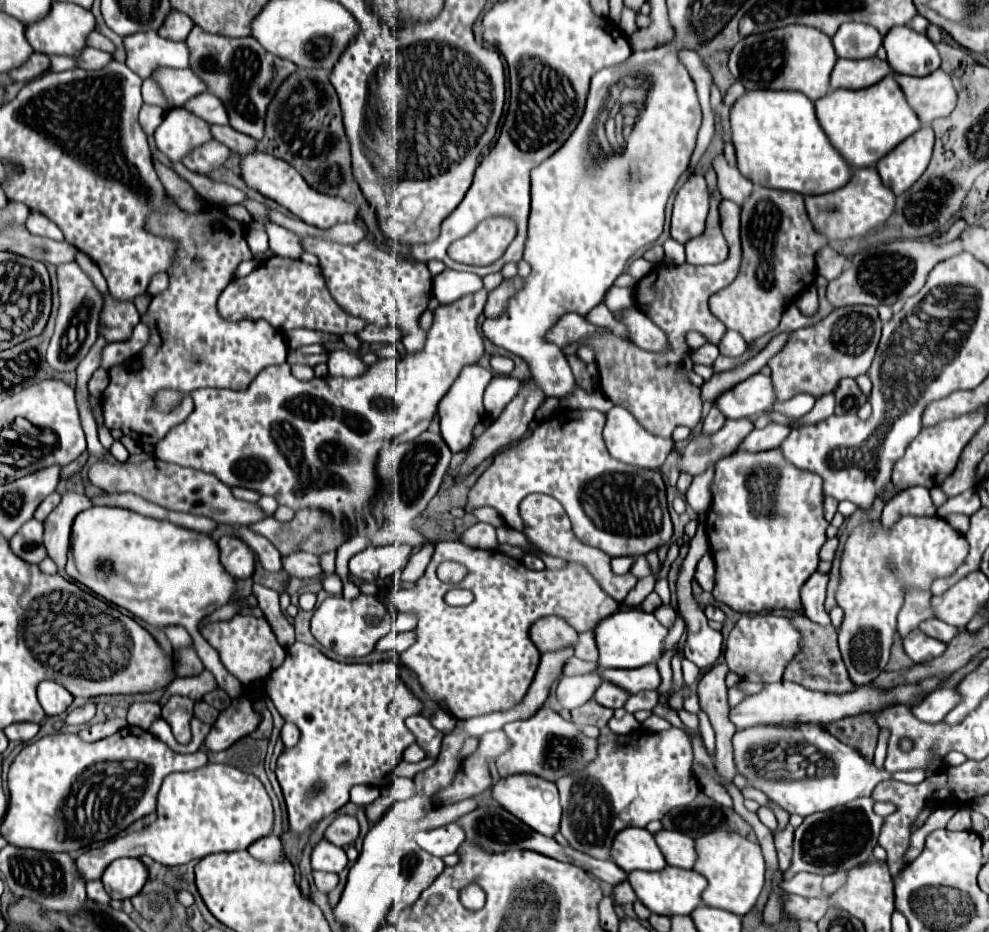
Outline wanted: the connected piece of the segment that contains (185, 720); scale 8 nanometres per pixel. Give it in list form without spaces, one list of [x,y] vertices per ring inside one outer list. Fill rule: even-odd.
[[[170,697],[162,711],[162,717],[170,723],[174,735],[176,735],[176,741],[182,745],[190,741],[192,707],[194,707],[194,701],[186,699],[186,697]]]

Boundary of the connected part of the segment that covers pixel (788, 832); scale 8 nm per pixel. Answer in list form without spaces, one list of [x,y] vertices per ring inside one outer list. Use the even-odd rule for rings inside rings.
[[[792,825],[784,827],[782,831],[774,831],[774,845],[776,845],[776,851],[778,851],[782,871],[786,871],[786,867],[790,867],[792,839],[794,839],[794,827]]]

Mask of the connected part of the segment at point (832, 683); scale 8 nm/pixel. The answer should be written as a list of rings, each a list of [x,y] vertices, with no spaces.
[[[794,615],[794,625],[804,633],[804,643],[802,643],[802,651],[792,659],[792,663],[788,663],[784,673],[796,673],[802,675],[802,687],[806,689],[814,689],[814,691],[822,691],[822,693],[848,693],[854,691],[856,685],[852,683],[844,661],[840,657],[840,649],[838,649],[838,641],[836,641],[836,629],[832,625],[822,627],[812,623],[806,615]]]

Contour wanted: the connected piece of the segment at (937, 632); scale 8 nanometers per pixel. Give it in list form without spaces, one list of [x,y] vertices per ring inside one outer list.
[[[932,617],[932,619],[922,621],[922,623],[918,625],[918,629],[920,629],[920,631],[924,631],[926,635],[934,637],[934,639],[944,641],[944,643],[948,643],[948,641],[956,635],[956,627],[952,627],[952,625],[944,623],[944,621],[940,621],[940,619],[934,619],[934,617]]]

